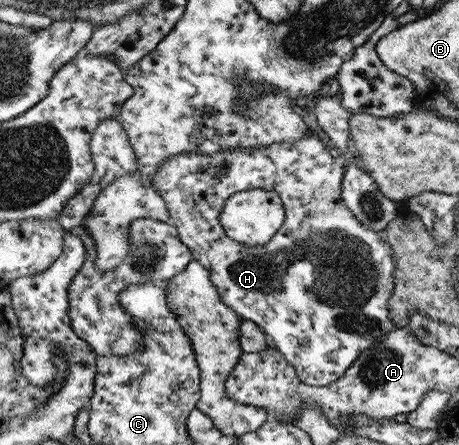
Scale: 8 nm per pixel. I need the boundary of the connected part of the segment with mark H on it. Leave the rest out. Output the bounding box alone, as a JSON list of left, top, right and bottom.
[152,131,399,387]

